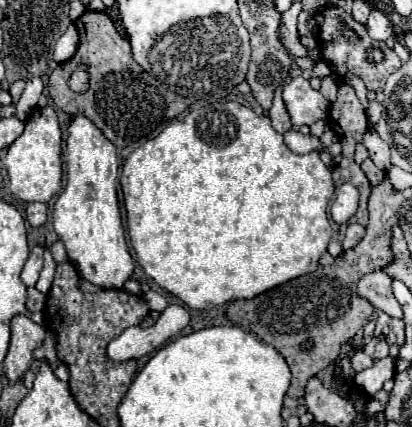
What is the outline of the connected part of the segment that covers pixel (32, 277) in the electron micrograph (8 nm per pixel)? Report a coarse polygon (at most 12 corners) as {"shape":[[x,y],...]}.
{"shape":[[36,244],[22,270],[26,286],[34,286],[42,270],[44,246]]}

